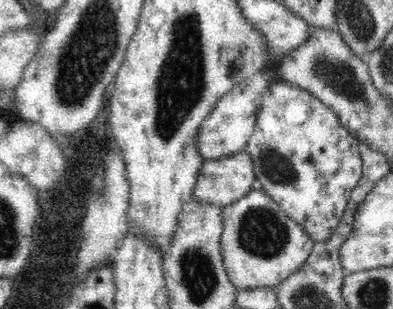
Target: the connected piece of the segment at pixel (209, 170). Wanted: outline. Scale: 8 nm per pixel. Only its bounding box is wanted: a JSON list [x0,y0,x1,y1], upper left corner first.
[192,151,256,207]

